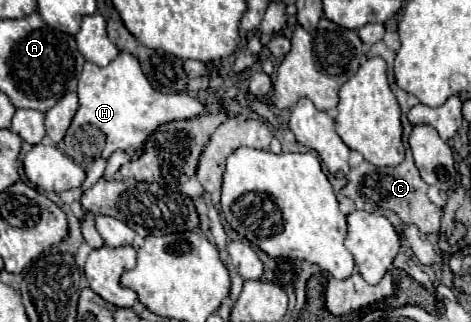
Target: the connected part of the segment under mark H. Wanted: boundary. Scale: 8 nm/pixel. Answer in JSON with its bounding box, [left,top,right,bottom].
[62,52,204,164]

